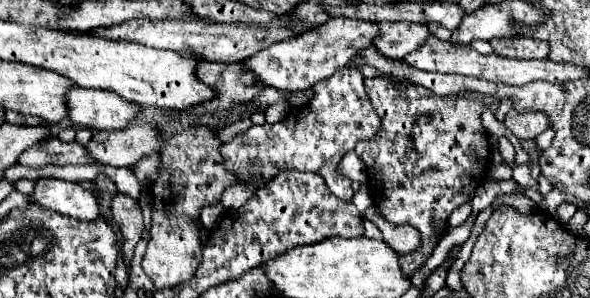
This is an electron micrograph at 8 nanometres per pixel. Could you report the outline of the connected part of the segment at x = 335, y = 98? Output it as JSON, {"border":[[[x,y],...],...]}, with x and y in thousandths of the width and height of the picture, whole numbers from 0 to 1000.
{"border":[[[586,221],[553,275],[539,275],[532,309],[536,315],[522,356],[492,369],[478,409],[424,423],[393,477],[373,490],[373,517],[383,530],[383,570],[397,570],[397,584],[403,584],[403,617],[417,611],[434,624],[437,611],[437,638],[461,611],[475,570],[508,570],[546,591],[563,651],[580,671],[597,671],[597,611],[583,584],[573,584],[573,544],[586,510],[600,503],[607,470],[637,463],[641,436],[647,436],[644,396],[627,356],[610,235]]]}

